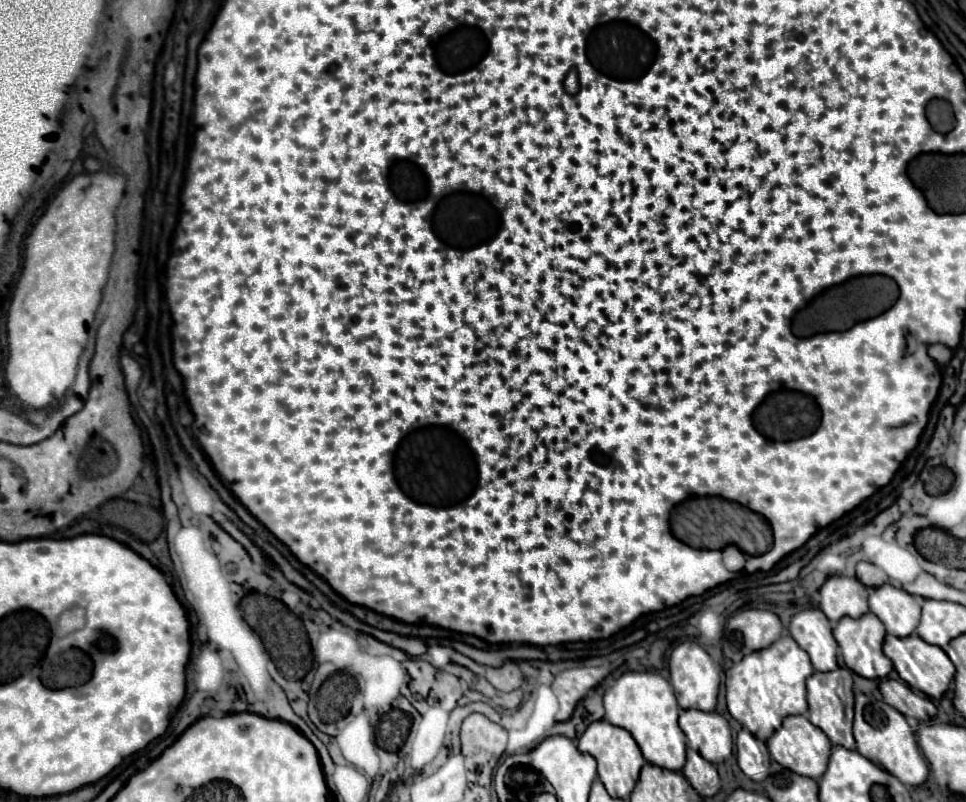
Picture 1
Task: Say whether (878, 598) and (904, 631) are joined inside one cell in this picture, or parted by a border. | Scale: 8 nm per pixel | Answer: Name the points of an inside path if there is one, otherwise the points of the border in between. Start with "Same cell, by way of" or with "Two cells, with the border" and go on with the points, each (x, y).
Same cell, by way of (899, 627)

